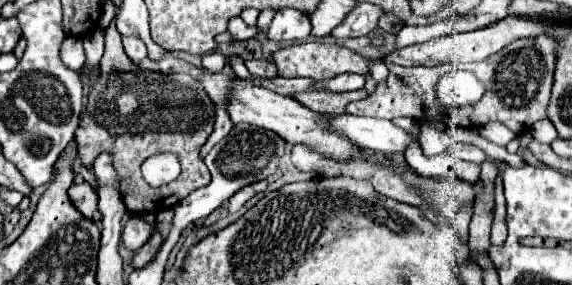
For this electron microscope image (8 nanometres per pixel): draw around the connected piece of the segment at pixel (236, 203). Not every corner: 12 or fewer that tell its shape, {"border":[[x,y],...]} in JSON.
{"border":[[266,181],[242,187],[228,201],[230,213],[266,189]]}

